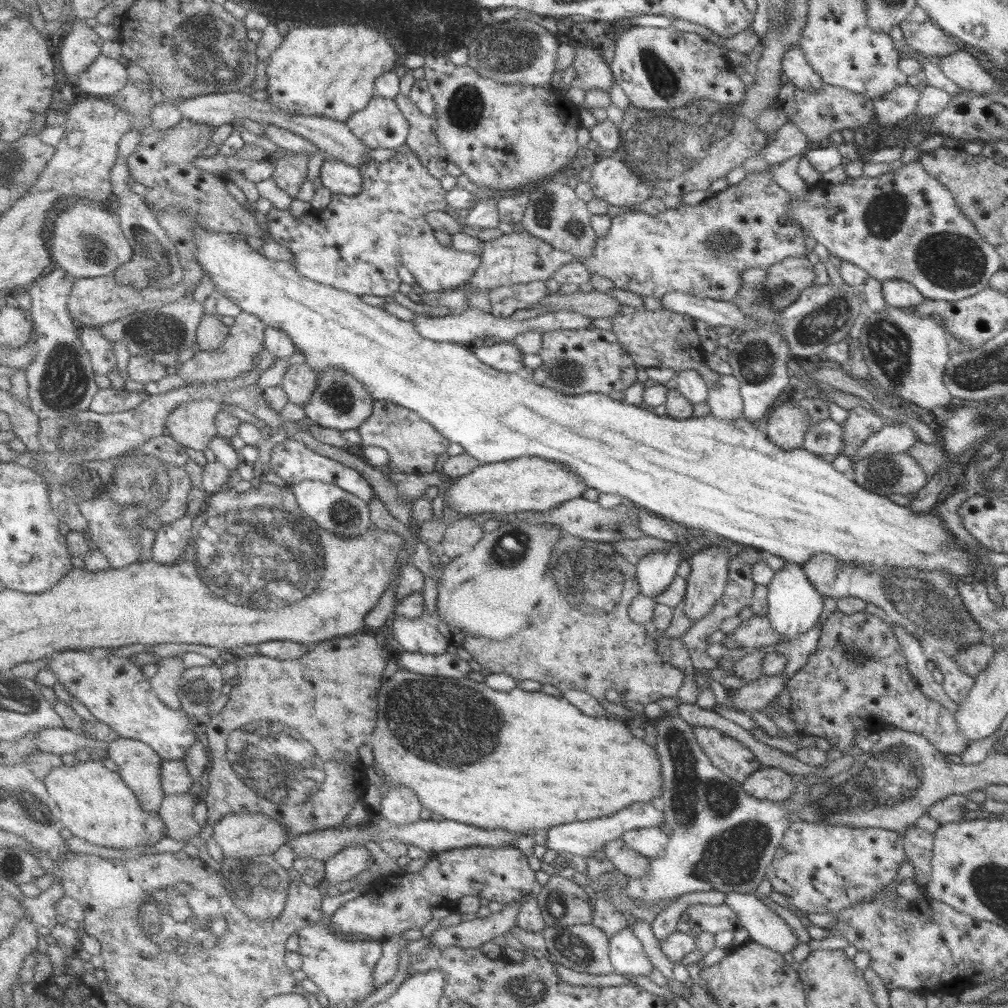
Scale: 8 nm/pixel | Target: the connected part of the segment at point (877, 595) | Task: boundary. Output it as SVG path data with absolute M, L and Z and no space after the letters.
M820 552L812 556L807 564L802 564L808 582L816 587L816 592L823 597L836 600L855 597L866 603L879 606L888 618L888 623L902 626L912 638L918 640L920 648L928 661L938 662L938 669L944 675L941 684L945 693L956 704L962 702L973 687L975 679L960 671L955 656L960 650L974 644L986 642L986 633L972 619L960 599L959 582L943 570L918 570L910 568L893 568L893 570L875 570L861 564L844 564L835 556Z

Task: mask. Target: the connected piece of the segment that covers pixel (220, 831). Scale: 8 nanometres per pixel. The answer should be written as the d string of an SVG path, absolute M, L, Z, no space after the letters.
M264 813L229 814L214 826L213 837L224 850L225 856L233 859L273 855L291 840L289 828Z

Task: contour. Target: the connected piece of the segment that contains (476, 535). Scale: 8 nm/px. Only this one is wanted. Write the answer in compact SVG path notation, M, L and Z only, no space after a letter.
M463 518L447 530L441 550L451 559L462 557L473 551L485 535L480 520Z

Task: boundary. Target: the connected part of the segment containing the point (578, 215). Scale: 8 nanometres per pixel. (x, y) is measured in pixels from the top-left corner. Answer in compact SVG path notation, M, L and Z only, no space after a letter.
M552 178L535 186L531 194L530 206L522 222L526 231L580 259L594 256L594 247L599 236L593 227L593 214L588 210L588 202L582 200L574 188L562 184L559 178Z

